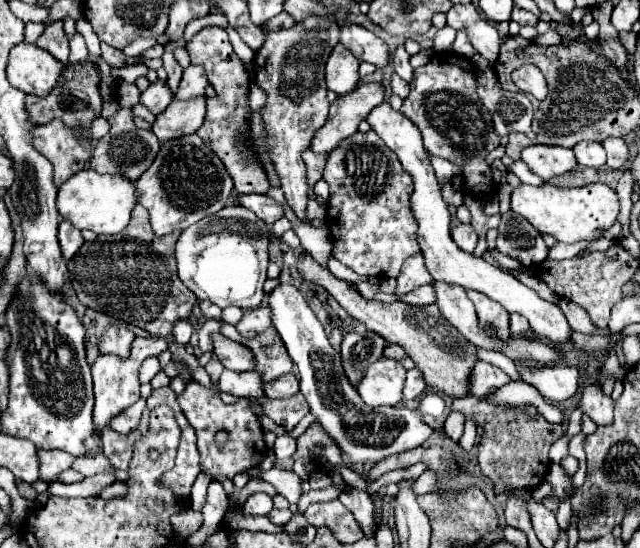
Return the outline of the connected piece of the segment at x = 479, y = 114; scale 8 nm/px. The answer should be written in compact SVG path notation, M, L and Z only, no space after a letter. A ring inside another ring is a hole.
M450 52L448 54L434 54L428 64L414 70L414 78L410 82L410 94L404 100L400 112L420 128L422 138L424 138L424 146L432 156L446 158L454 164L464 164L462 176L466 178L468 190L478 190L478 188L492 184L490 166L484 162L484 158L490 150L494 150L500 144L500 138L494 134L490 114L486 114L486 108L478 102L478 96L474 94L474 70L466 64L466 60L462 60L460 56L450 54Z

